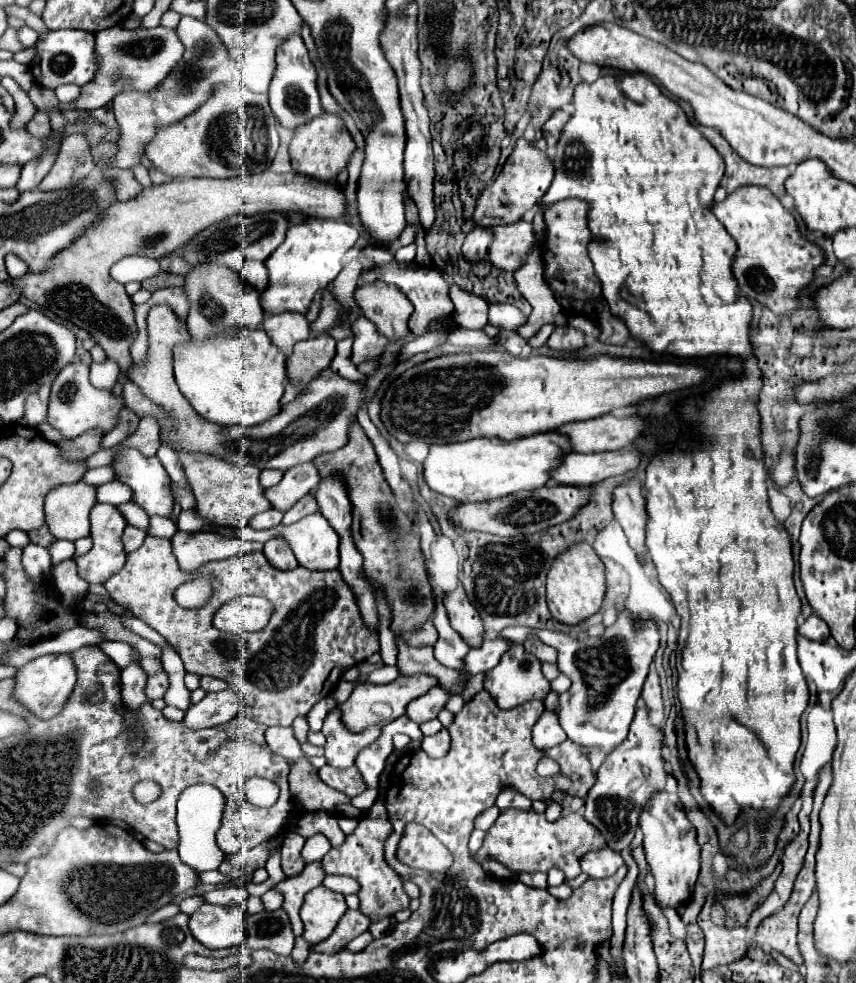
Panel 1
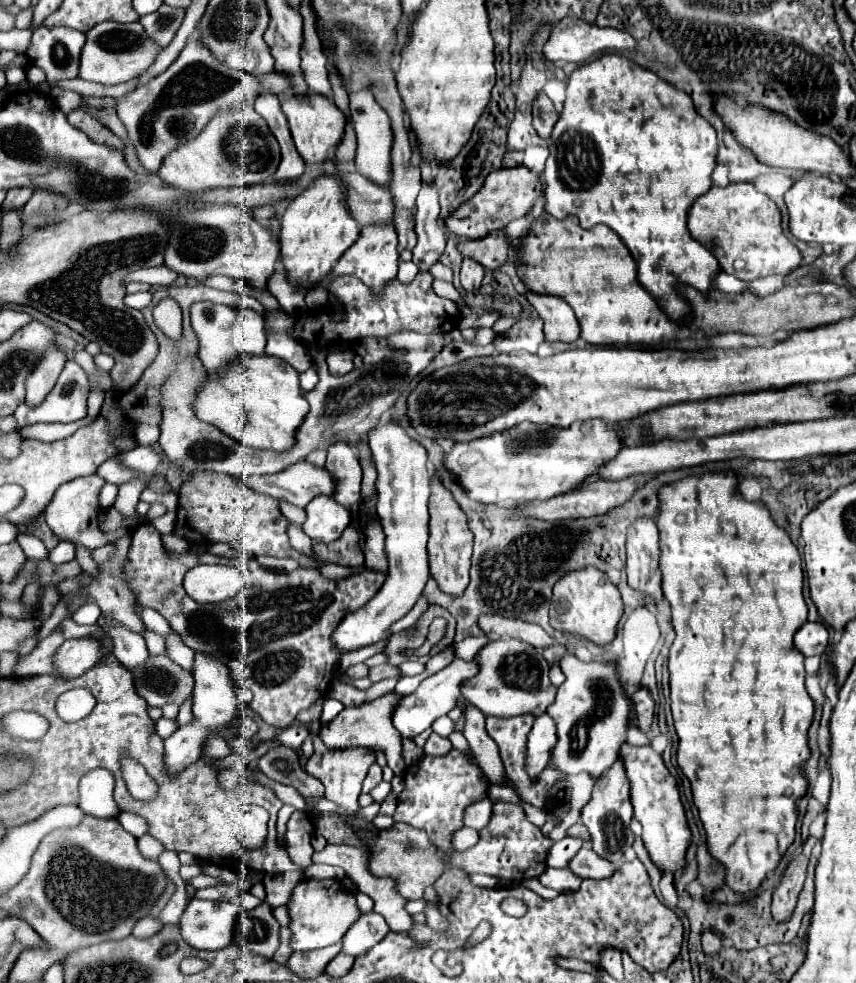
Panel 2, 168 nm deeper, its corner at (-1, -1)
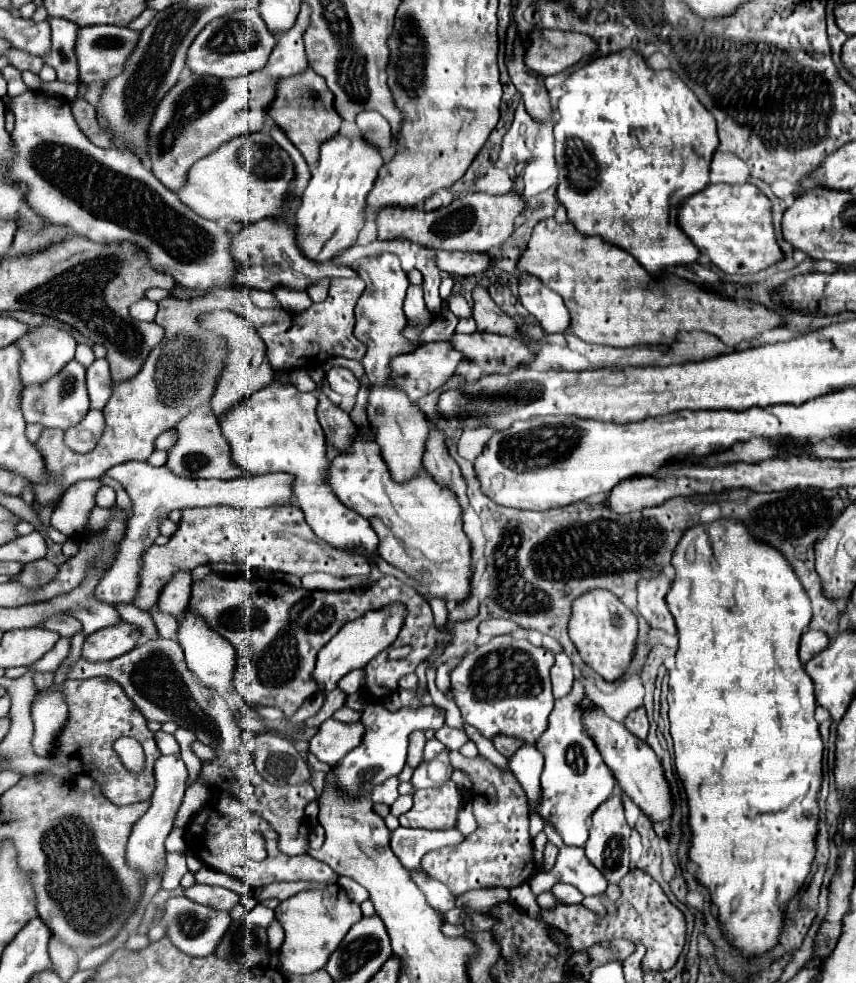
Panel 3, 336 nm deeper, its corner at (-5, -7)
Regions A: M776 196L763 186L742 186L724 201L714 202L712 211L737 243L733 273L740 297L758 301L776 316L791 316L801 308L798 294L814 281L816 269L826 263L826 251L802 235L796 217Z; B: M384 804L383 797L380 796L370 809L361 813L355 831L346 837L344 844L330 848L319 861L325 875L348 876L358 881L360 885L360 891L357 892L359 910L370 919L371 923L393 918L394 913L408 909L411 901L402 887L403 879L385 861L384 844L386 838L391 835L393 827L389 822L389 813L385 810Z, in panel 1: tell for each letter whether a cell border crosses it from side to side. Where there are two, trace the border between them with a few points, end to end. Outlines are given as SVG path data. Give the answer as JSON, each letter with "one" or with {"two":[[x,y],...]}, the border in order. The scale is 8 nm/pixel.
{"A":"one","B":"one"}

